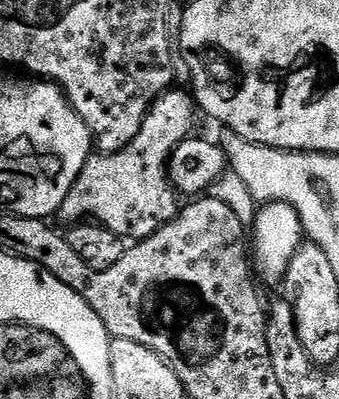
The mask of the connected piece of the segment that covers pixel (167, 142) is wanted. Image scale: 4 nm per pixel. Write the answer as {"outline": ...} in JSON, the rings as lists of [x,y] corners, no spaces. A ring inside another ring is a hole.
{"outline":[[[169,89],[156,98],[154,105],[148,111],[146,121],[142,123],[142,129],[138,129],[138,137],[134,137],[134,141],[130,141],[126,149],[89,155],[70,193],[66,193],[66,197],[59,200],[60,215],[65,219],[65,224],[75,225],[81,221],[95,221],[103,227],[108,227],[125,241],[139,241],[149,239],[171,219],[175,219],[182,210],[182,203],[179,203],[181,200],[178,198],[178,192],[168,177],[168,162],[174,149],[178,149],[178,145],[182,145],[182,141],[193,134],[192,126],[196,123],[196,115],[198,116],[198,108],[193,96],[187,90]]]}

